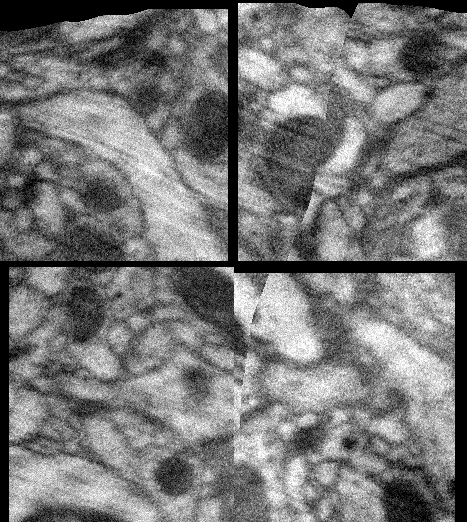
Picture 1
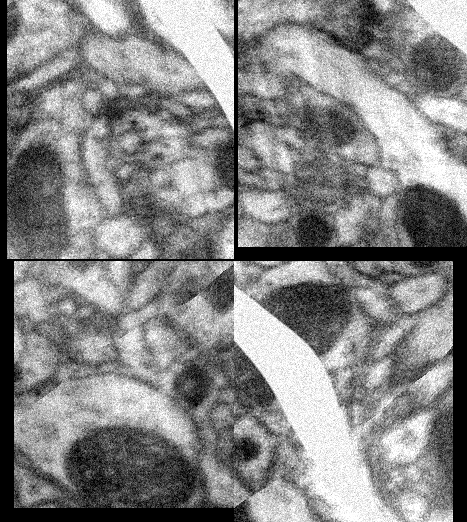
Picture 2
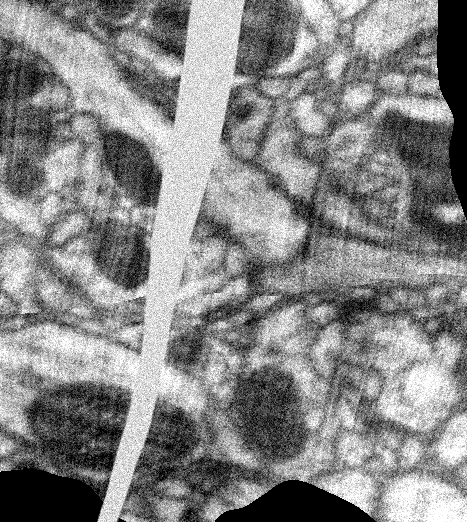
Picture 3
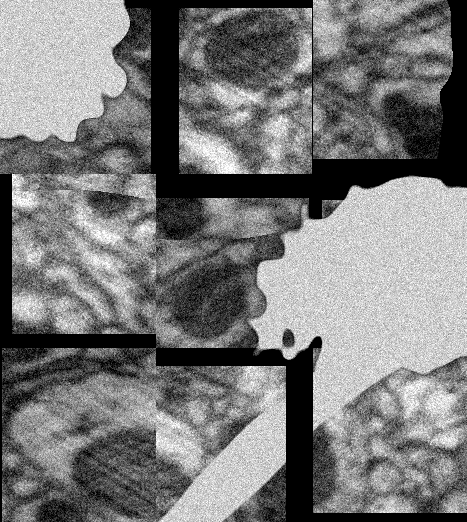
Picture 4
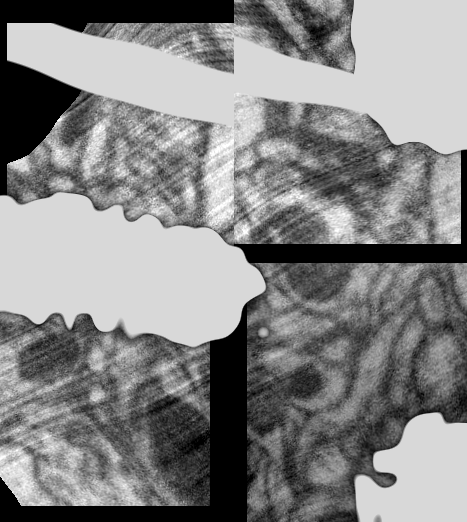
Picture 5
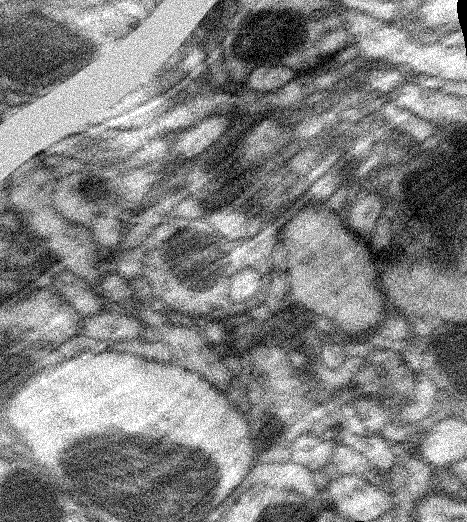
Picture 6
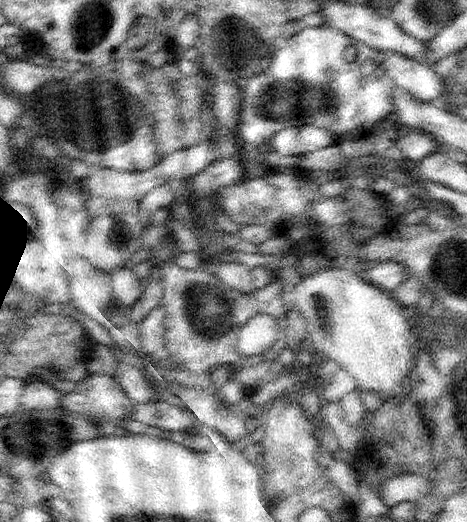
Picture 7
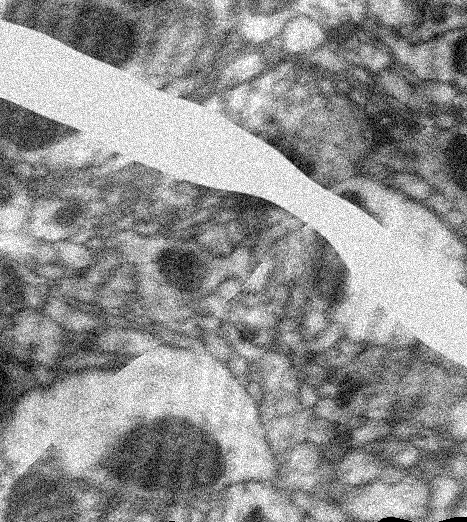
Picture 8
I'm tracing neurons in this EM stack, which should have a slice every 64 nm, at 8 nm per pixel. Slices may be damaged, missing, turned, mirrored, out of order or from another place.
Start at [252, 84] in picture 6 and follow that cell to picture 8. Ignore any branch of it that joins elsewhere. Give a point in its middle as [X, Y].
[300, 36]

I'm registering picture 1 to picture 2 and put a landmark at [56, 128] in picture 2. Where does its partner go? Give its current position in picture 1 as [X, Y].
[253, 456]

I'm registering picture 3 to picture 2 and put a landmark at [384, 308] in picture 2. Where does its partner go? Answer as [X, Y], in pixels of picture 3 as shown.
[322, 19]

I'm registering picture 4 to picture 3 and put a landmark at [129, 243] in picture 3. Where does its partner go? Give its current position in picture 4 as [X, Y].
[221, 287]

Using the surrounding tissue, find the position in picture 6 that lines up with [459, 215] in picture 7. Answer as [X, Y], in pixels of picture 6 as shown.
[422, 138]

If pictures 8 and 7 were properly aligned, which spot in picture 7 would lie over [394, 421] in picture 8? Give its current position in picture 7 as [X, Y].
[392, 504]

